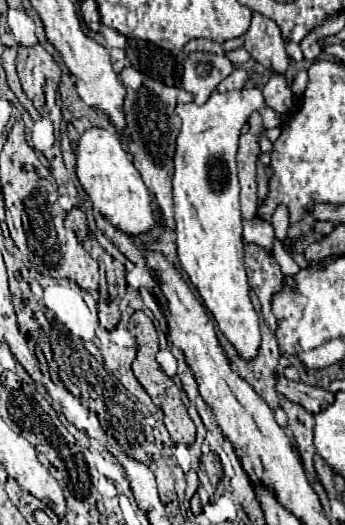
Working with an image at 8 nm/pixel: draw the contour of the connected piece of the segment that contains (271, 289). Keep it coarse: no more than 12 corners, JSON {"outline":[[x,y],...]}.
{"outline":[[246,245],[248,283],[260,299],[270,331],[278,329],[272,297],[282,285],[274,257],[258,245]]}

